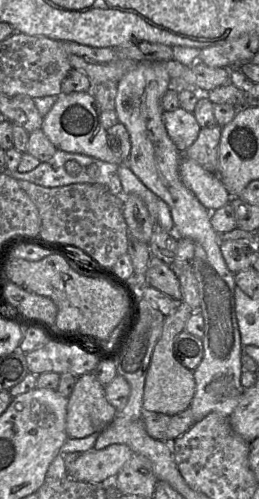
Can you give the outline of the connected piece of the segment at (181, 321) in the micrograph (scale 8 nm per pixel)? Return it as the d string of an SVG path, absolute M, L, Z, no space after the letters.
M179 302L174 311L166 316L161 336L153 349L145 380L143 395L145 412L162 413L171 417L190 408L195 394L194 374L175 358L173 347L175 338L184 331L186 322L192 313L193 309L187 303Z

